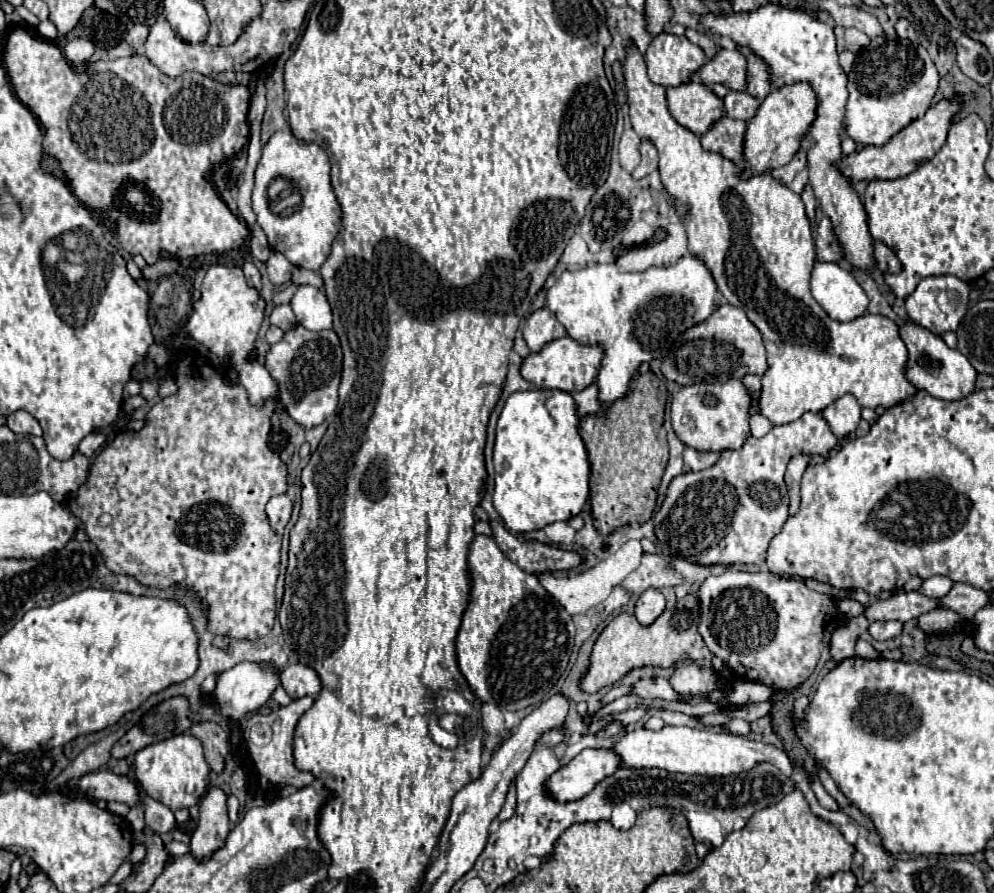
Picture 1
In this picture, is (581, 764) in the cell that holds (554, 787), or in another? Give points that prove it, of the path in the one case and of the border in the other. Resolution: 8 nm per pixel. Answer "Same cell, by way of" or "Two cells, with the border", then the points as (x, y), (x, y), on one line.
Same cell, by way of (569, 785)

